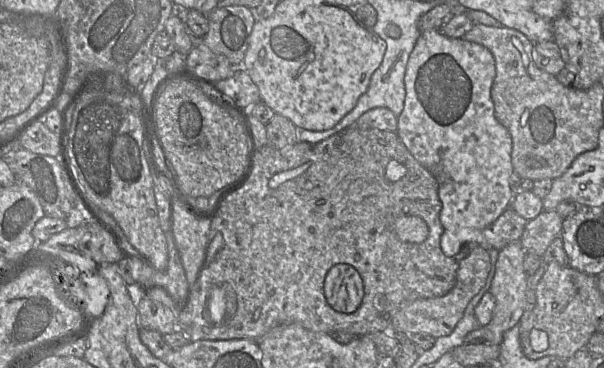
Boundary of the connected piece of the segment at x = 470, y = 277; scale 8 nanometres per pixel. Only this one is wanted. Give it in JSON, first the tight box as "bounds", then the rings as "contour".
{"bounds":[389,245,491,338],"contour":[[[476,245],[465,257],[457,271],[455,286],[444,296],[417,299],[403,307],[393,316],[389,331],[402,331],[405,333],[423,333],[434,338],[449,335],[463,317],[469,302],[484,287],[491,269],[490,251],[487,247]]]}

